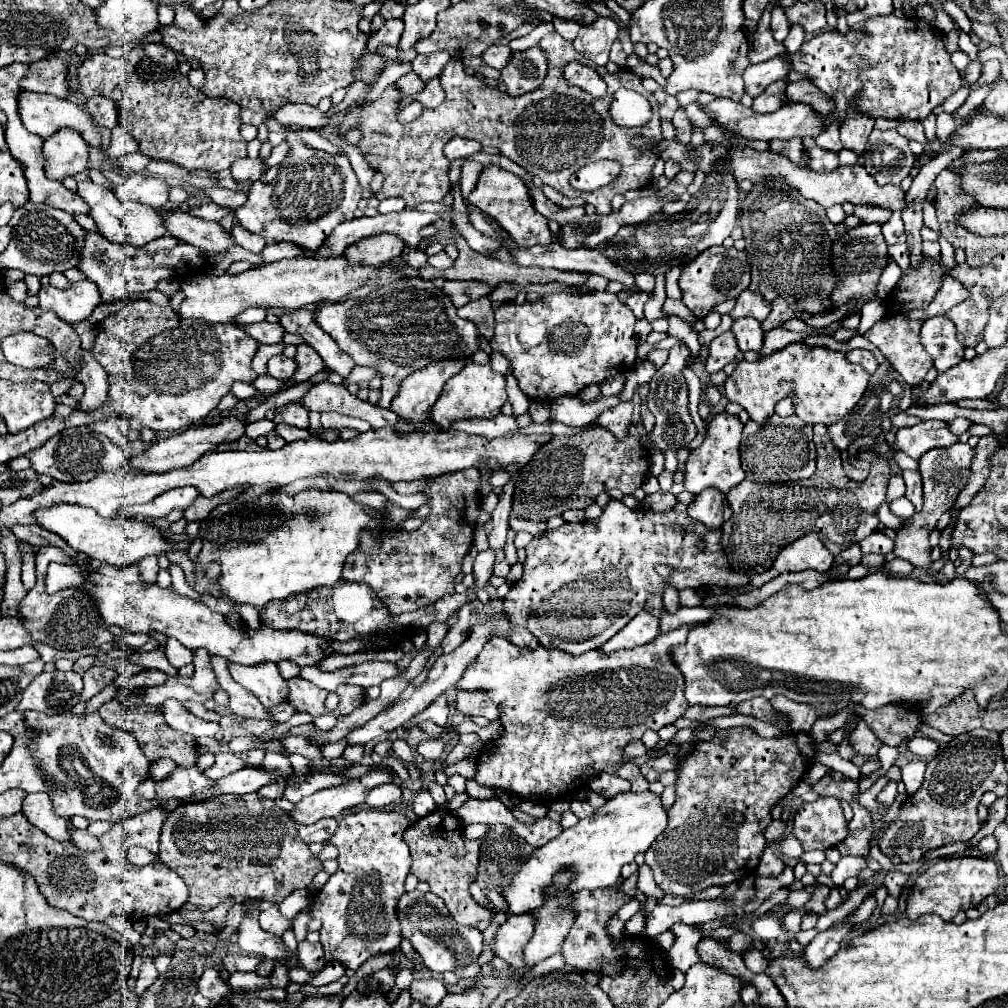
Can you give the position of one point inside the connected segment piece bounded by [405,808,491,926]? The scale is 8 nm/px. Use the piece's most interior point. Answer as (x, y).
(442, 857)

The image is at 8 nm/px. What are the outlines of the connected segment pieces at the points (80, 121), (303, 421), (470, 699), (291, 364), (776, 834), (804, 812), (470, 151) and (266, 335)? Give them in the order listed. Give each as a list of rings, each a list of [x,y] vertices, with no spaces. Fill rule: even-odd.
[[[21,92],[21,120],[23,120],[23,126],[41,136],[43,140],[51,138],[55,132],[63,130],[63,128],[71,128],[71,130],[77,130],[83,140],[91,146],[91,148],[101,148],[101,134],[99,134],[99,126],[97,122],[85,112],[81,110],[77,104],[69,102],[69,100],[61,100],[57,96],[51,96],[51,94],[35,94],[35,92]]]
[[[291,402],[283,406],[283,410],[274,418],[276,425],[284,423],[291,426],[309,426],[309,410],[301,402]]]
[[[461,690],[455,698],[455,708],[465,716],[485,716],[489,720],[499,718],[499,708],[485,690]]]
[[[283,354],[273,356],[267,362],[267,374],[273,376],[273,378],[279,378],[279,380],[293,376],[293,368],[295,368],[295,360],[293,358],[287,358]]]
[[[773,820],[765,832],[767,840],[781,840],[787,834],[787,822],[783,820]]]
[[[837,798],[801,804],[793,814],[793,834],[803,850],[827,850],[847,836],[847,820]]]
[[[451,138],[447,144],[445,144],[445,150],[443,150],[443,154],[445,154],[445,158],[447,160],[463,160],[463,158],[469,158],[469,156],[473,156],[475,152],[481,152],[481,144],[479,142],[475,142],[475,140],[465,140],[465,138]]]
[[[267,320],[259,322],[259,324],[245,326],[243,330],[249,332],[249,336],[253,336],[257,342],[263,342],[263,344],[277,344],[283,340],[283,334],[285,334],[285,328],[281,328],[279,322],[271,324]]]

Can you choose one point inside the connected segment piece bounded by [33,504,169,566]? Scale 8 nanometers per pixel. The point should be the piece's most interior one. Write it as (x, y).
(118, 541)

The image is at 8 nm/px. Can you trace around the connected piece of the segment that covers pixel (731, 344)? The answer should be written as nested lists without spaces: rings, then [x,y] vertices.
[[[723,332],[709,344],[709,358],[707,358],[705,370],[707,372],[721,370],[725,364],[735,362],[737,352],[739,352],[739,348],[737,348],[737,340],[735,340],[733,332]]]

